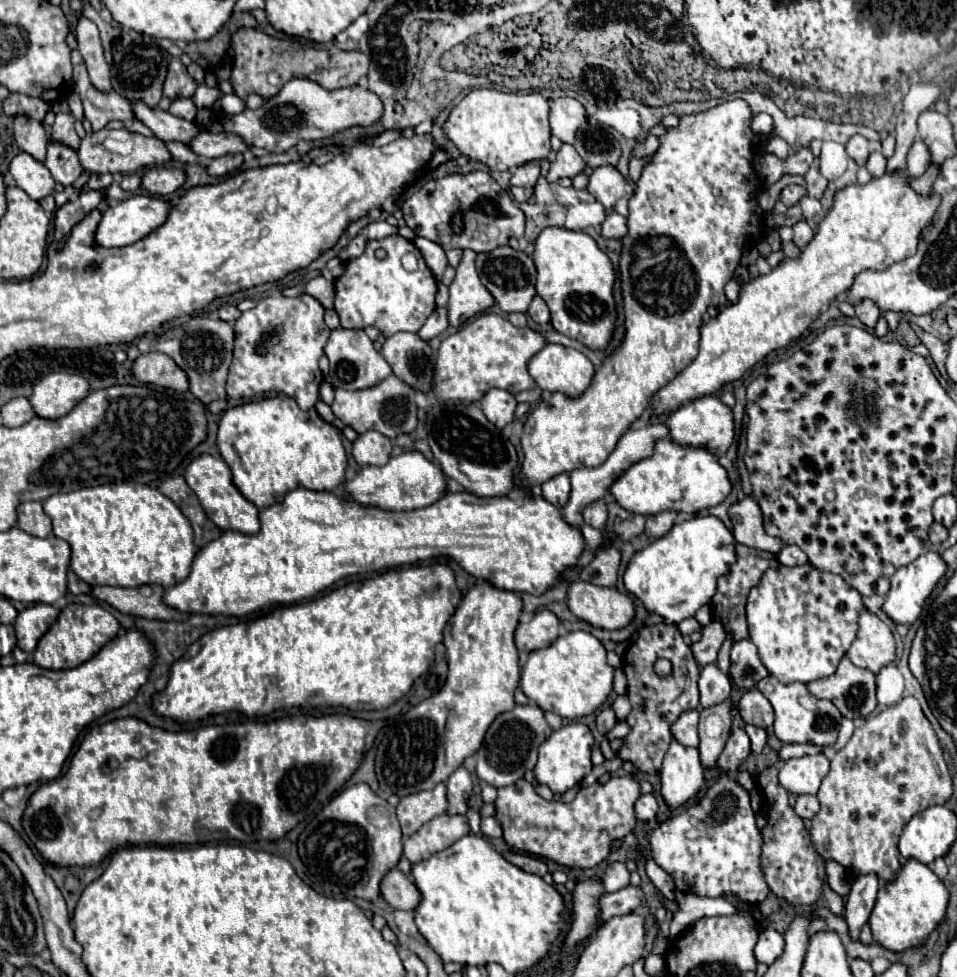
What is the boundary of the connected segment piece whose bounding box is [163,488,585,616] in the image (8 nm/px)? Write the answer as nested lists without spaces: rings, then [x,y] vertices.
[[[297,488],[297,490],[291,490],[283,502],[279,504],[273,504],[269,508],[263,508],[261,510],[261,530],[253,536],[247,536],[247,534],[241,534],[241,532],[225,532],[221,534],[221,538],[209,542],[195,558],[193,562],[193,570],[191,574],[187,576],[187,580],[179,582],[177,586],[173,588],[167,588],[163,600],[167,606],[173,606],[181,612],[191,612],[191,614],[229,614],[229,616],[245,616],[245,614],[251,614],[251,612],[257,612],[257,610],[263,610],[267,606],[273,606],[273,604],[293,604],[293,602],[303,602],[307,598],[313,598],[315,594],[327,590],[329,586],[333,586],[337,580],[341,578],[347,578],[347,576],[353,576],[353,574],[359,574],[359,572],[379,572],[379,570],[389,570],[389,568],[397,568],[397,566],[409,566],[409,564],[415,564],[415,562],[421,562],[421,560],[429,560],[429,558],[439,558],[439,556],[447,556],[447,558],[453,558],[467,574],[471,574],[473,578],[479,578],[479,580],[485,580],[485,582],[491,582],[493,586],[497,586],[499,590],[511,590],[511,592],[529,592],[529,594],[543,594],[545,590],[549,590],[553,584],[557,584],[557,576],[569,568],[569,566],[575,566],[577,564],[577,558],[581,556],[583,548],[585,548],[585,542],[583,542],[583,536],[577,528],[569,526],[563,516],[561,516],[561,510],[553,504],[549,504],[545,498],[541,496],[505,496],[505,498],[481,498],[481,496],[475,496],[475,494],[469,494],[469,492],[455,492],[455,494],[445,494],[439,502],[427,506],[427,508],[419,508],[419,510],[407,510],[407,512],[391,512],[391,510],[381,510],[377,506],[363,506],[355,500],[345,500],[343,496],[335,494],[335,492],[313,492],[313,490],[307,490],[307,488]]]

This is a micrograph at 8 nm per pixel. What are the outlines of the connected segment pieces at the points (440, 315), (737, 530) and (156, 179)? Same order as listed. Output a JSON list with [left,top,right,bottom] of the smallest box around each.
[[417,306,449,340],[729,496,783,554],[143,166,187,196]]

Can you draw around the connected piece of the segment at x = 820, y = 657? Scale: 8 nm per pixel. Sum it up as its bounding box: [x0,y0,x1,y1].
[747,562,863,684]

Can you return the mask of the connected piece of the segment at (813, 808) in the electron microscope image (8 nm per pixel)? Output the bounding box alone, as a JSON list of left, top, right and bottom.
[793,794,819,818]

